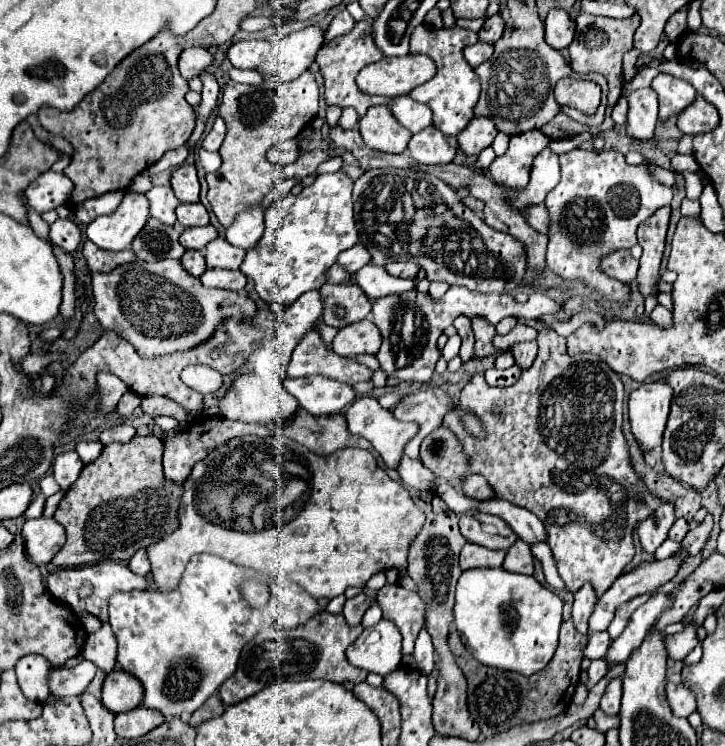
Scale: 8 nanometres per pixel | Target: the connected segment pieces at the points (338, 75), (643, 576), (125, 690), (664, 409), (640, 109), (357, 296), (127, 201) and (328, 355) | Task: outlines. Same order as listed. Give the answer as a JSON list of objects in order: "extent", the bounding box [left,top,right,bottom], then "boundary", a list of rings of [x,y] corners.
[{"extent":[316,20,388,116],"boundary":[[[368,20],[356,22],[356,26],[350,30],[350,34],[344,34],[340,38],[332,38],[328,44],[322,46],[322,50],[316,56],[316,64],[320,66],[320,74],[324,79],[324,97],[328,106],[340,106],[340,108],[356,108],[360,116],[366,114],[368,106],[376,104],[388,104],[388,98],[380,96],[368,96],[362,90],[356,88],[356,74],[360,68],[378,62],[384,58],[384,54],[378,50],[372,34],[372,24]]]},{"extent":[588,550,686,632],"boundary":[[[682,550],[668,560],[646,562],[640,568],[636,568],[634,572],[628,572],[628,574],[622,574],[620,578],[616,578],[616,582],[598,598],[594,612],[588,620],[588,630],[590,632],[606,630],[620,604],[624,604],[640,594],[658,590],[678,572],[684,558],[686,558],[686,552]]]},{"extent":[102,670,144,714],"boundary":[[[114,670],[106,676],[104,688],[102,688],[102,704],[118,714],[128,712],[132,708],[138,708],[144,698],[144,688],[132,674],[124,670]]]},{"extent":[630,382,672,452],"boundary":[[[666,382],[642,384],[630,394],[630,430],[640,450],[650,452],[662,444],[662,434],[670,412],[670,400],[672,388]]]},{"extent":[626,88,658,142],"boundary":[[[640,88],[628,94],[628,120],[626,134],[632,140],[648,142],[654,138],[658,120],[656,92],[650,88]]]},{"extent":[320,284,372,328],"boundary":[[[324,284],[320,288],[320,298],[324,304],[322,320],[334,328],[364,320],[372,306],[358,284]]]},{"extent":[86,192,148,250],"boundary":[[[126,192],[120,206],[106,216],[98,216],[86,226],[86,236],[104,250],[130,248],[134,236],[148,222],[148,198],[138,192]]]},{"extent":[290,330,372,384],"boundary":[[[310,330],[302,336],[292,354],[292,372],[290,378],[320,374],[338,382],[356,384],[372,378],[372,370],[358,364],[356,358],[342,358],[326,346],[322,336],[316,330]]]}]

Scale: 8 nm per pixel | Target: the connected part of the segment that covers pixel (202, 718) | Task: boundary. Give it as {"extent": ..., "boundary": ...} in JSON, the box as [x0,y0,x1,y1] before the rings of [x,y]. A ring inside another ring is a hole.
{"extent":[190,694,224,728],"boundary":[[[214,694],[212,698],[208,698],[208,702],[204,702],[204,706],[202,706],[200,710],[196,710],[196,714],[192,714],[190,724],[192,724],[194,728],[198,728],[202,722],[206,722],[206,720],[210,720],[210,718],[220,716],[222,712],[224,712],[224,704],[222,704],[222,702],[220,702],[220,698]]]}

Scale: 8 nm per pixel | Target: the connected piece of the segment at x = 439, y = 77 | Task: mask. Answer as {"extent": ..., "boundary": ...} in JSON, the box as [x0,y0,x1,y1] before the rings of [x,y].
{"extent":[410,24,480,136],"boundary":[[[424,24],[414,30],[412,40],[410,40],[410,52],[426,54],[438,66],[436,76],[432,80],[428,80],[426,84],[414,88],[410,92],[410,96],[432,108],[434,126],[448,136],[458,136],[466,128],[466,124],[474,116],[474,106],[476,106],[478,96],[480,96],[480,78],[474,72],[474,68],[468,66],[468,62],[464,60],[464,54],[462,54],[464,46],[476,44],[476,42],[478,42],[478,36],[472,30],[458,28],[458,26],[434,30],[434,28],[428,28]]]}

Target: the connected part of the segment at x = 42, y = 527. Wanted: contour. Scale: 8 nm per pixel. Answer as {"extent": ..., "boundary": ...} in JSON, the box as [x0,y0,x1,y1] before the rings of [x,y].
{"extent":[22,518,66,564],"boundary":[[[54,518],[26,520],[22,528],[26,558],[34,564],[48,564],[66,542],[66,530]]]}

